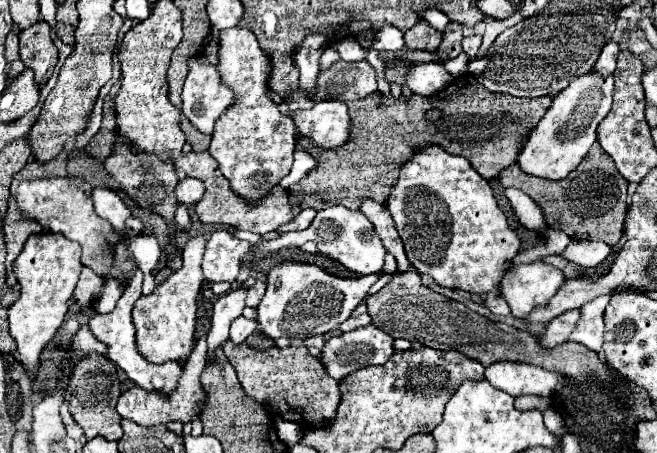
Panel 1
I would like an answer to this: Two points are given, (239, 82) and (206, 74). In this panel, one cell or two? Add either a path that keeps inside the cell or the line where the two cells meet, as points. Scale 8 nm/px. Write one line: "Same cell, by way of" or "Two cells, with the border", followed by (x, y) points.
Two cells, with the border (220, 118), (234, 103), (236, 93), (229, 86), (221, 83), (220, 73), (216, 70), (215, 65)

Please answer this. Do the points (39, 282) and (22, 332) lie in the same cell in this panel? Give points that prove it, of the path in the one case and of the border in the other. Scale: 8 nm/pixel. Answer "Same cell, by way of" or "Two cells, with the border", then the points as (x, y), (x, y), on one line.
Same cell, by way of (31, 308)

